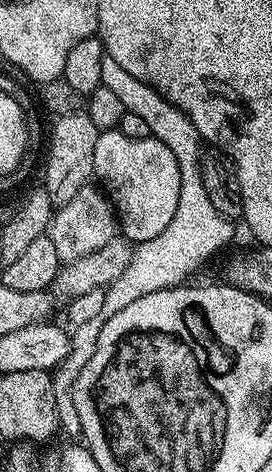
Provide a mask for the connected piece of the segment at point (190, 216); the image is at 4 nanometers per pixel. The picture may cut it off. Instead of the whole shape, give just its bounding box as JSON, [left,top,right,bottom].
[70,56,236,350]

